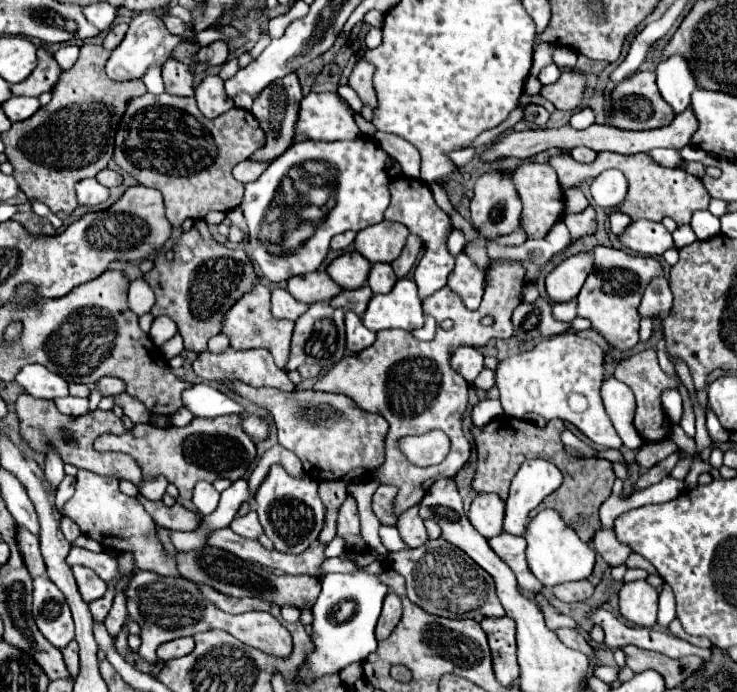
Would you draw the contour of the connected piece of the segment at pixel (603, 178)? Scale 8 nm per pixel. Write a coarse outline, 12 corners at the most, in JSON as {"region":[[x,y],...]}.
{"region":[[604,170],[592,184],[592,198],[614,208],[628,192],[620,170]]}

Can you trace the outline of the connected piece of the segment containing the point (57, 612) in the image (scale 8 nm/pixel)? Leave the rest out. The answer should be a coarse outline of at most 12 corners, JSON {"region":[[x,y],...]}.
{"region":[[34,580],[32,614],[44,638],[64,648],[74,638],[66,598]]}

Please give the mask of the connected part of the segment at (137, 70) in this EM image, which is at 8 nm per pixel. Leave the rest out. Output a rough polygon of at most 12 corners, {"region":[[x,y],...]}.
{"region":[[142,12],[112,50],[106,74],[134,80],[164,64],[180,36]]}

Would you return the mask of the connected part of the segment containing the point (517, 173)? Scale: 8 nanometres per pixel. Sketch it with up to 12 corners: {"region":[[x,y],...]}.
{"region":[[550,164],[510,172],[522,200],[520,226],[542,238],[564,214]]}

